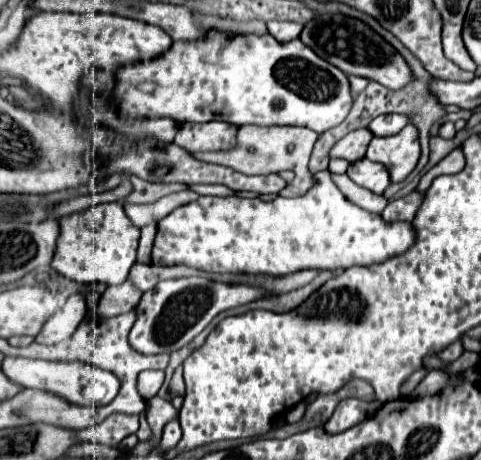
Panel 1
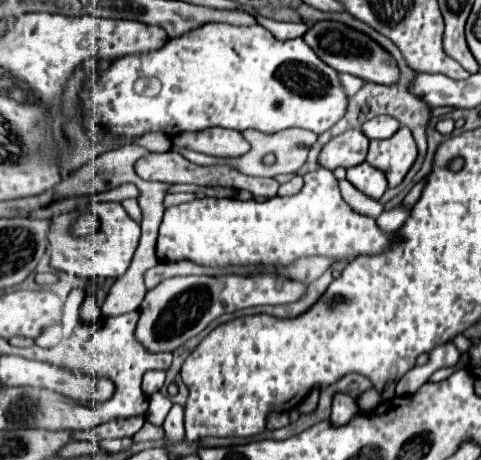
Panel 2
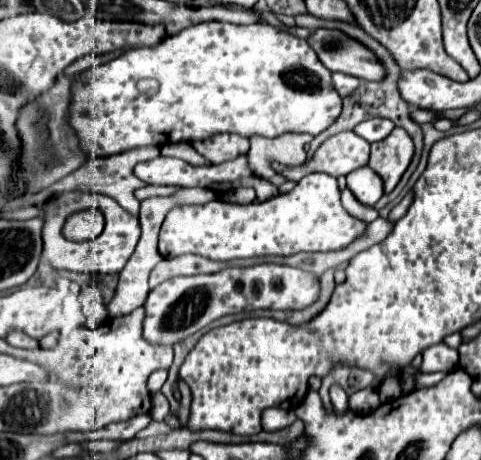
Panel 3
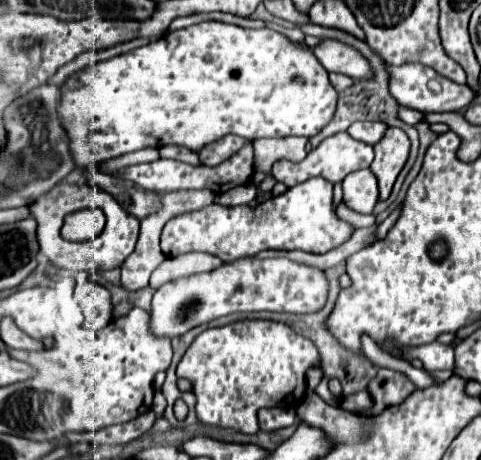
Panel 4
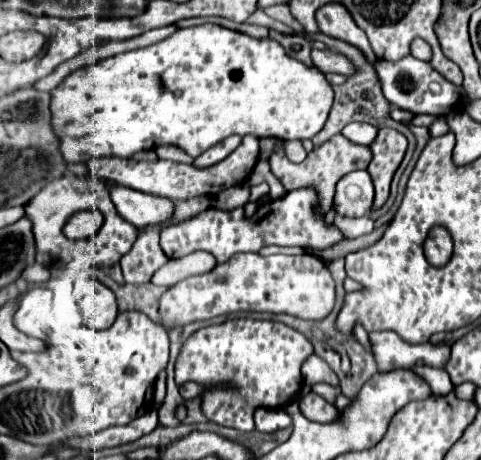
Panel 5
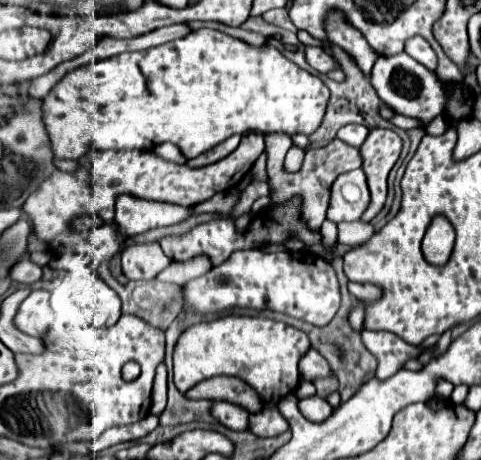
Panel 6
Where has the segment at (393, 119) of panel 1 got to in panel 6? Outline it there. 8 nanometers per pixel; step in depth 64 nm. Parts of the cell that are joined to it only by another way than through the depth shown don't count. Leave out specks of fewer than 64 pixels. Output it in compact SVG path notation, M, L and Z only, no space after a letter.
M348 124L348 126L344 126L336 136L338 136L340 140L344 140L346 144L350 144L350 146L360 146L360 144L368 138L368 134L370 134L370 130L368 130L366 126Z

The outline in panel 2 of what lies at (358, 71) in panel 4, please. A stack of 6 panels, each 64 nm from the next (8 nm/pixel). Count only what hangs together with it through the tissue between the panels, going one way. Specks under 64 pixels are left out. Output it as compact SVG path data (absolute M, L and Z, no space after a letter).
M334 20L316 22L304 34L304 42L320 56L320 60L324 60L328 66L336 68L338 72L348 72L362 80L370 80L370 82L386 84L386 86L396 84L400 78L398 62L394 60L394 56L388 50L384 50L376 40L372 40L364 32L354 30L342 22L334 22Z

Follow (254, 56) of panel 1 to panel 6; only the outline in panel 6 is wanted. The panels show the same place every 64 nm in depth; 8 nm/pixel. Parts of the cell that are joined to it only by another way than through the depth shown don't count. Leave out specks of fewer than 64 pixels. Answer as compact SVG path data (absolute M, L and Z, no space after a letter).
M200 28L170 44L118 54L68 72L44 98L44 122L54 156L60 160L78 160L88 154L90 148L152 150L152 146L162 142L172 142L186 158L194 158L232 134L282 132L290 138L296 134L310 136L322 124L328 100L330 90L320 76L302 70L278 48L270 44L252 46L220 30Z

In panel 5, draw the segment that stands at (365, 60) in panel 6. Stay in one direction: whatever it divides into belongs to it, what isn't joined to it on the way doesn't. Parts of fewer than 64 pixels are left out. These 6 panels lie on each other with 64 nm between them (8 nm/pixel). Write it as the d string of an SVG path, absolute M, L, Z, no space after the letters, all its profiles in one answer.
M330 2L330 4L324 4L322 8L318 8L316 22L324 34L348 40L350 44L356 44L362 52L366 52L366 56L370 60L376 58L376 56L372 56L372 48L368 44L368 38L364 36L364 32L360 32L360 28L352 20L350 12L342 4Z

